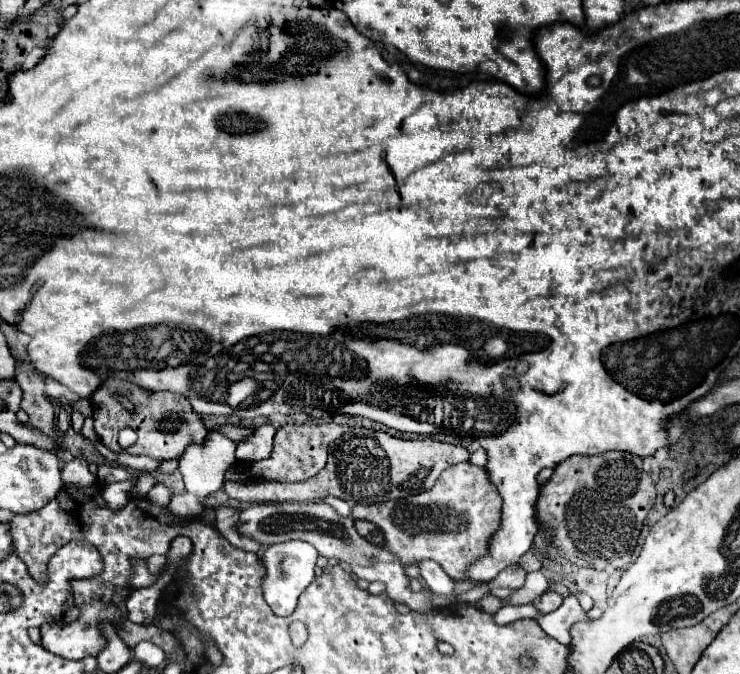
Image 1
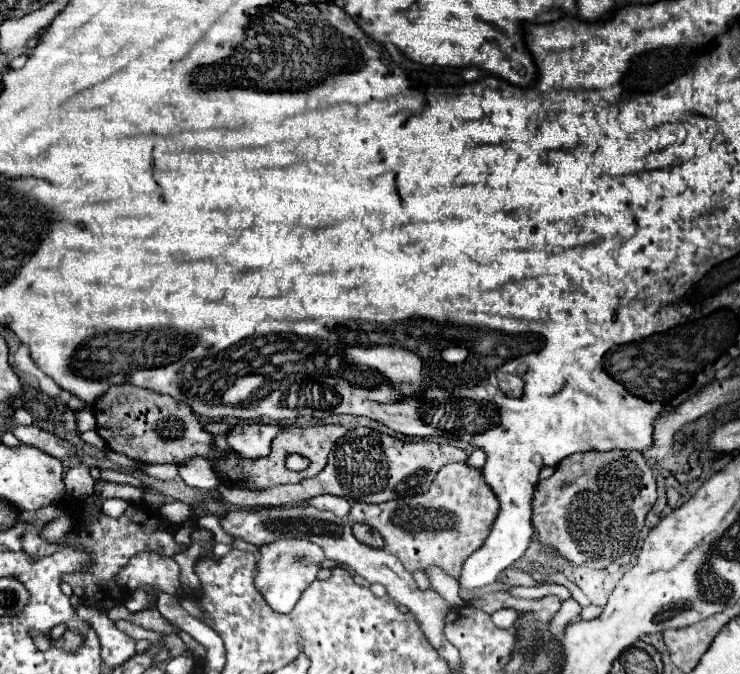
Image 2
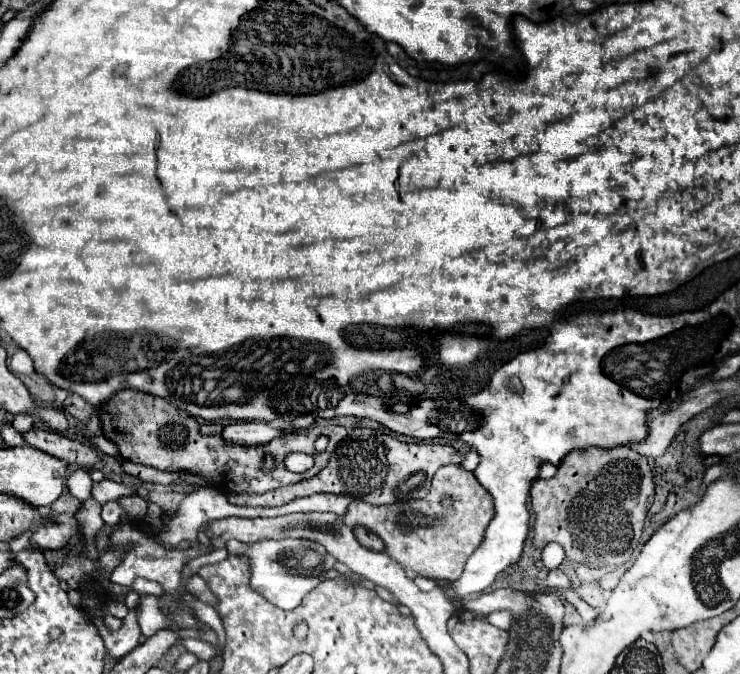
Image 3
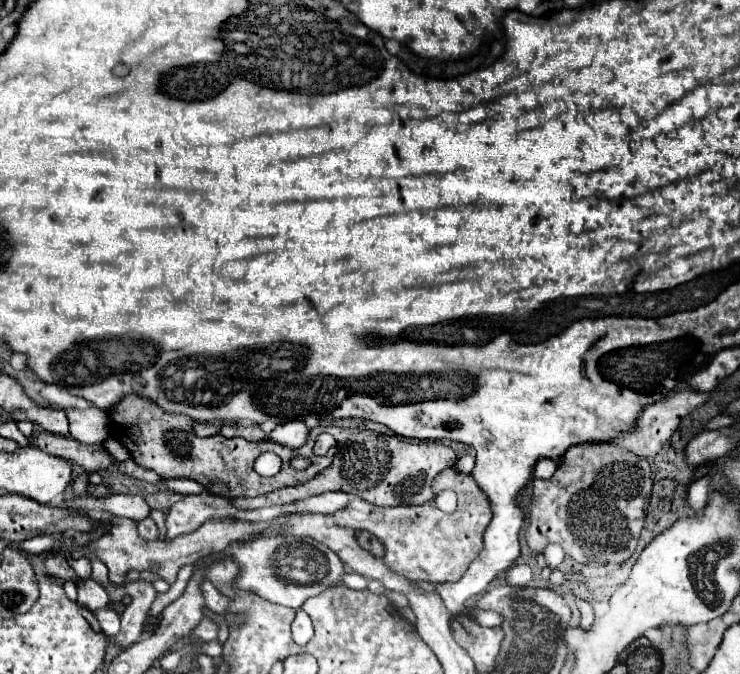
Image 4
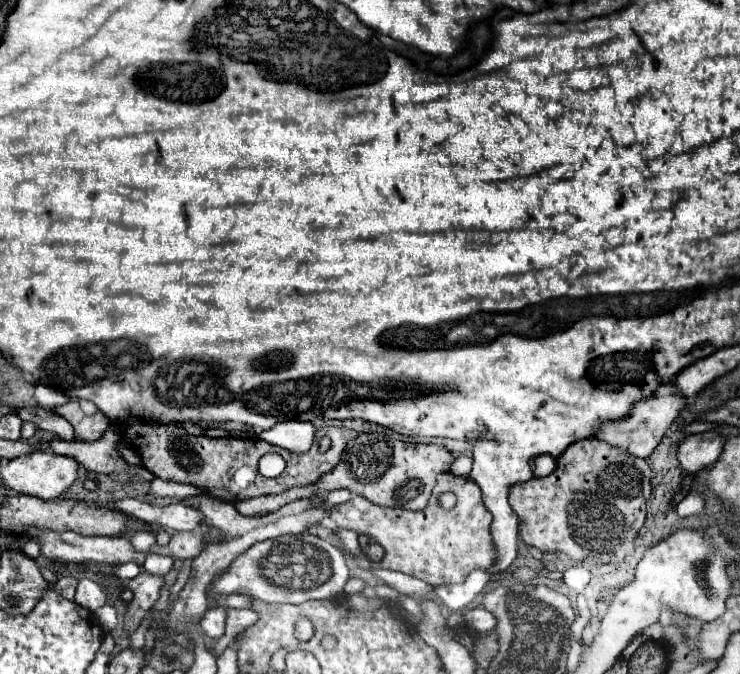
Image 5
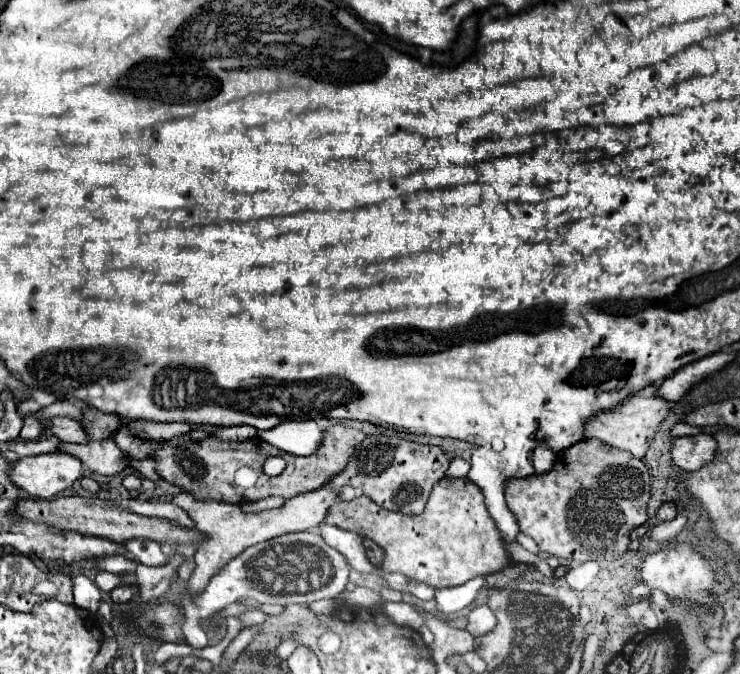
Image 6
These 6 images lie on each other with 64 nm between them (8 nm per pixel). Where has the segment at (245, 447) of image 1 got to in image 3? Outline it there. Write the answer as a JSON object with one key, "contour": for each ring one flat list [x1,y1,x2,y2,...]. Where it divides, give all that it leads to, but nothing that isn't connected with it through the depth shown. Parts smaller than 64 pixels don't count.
{"contour":[[236,422,224,426,222,438,230,444,244,444,244,446,258,446,258,444,268,444,280,434,280,428,274,424,248,424,248,422]]}

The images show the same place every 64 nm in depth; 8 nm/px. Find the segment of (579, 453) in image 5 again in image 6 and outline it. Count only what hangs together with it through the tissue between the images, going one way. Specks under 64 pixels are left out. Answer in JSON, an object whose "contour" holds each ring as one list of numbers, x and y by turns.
{"contour":[[580,440,576,442,574,446,570,446,568,450,560,452,558,454,558,460,554,462,552,470,544,472,544,474,532,474,528,478,518,478,518,480,508,480,506,482,506,490,504,490,504,496,506,496,506,504,510,508,510,512,516,516,518,520,518,526,520,526,520,532,532,536,540,548,540,552,546,552,546,554,552,554,552,556,558,556,558,558,566,558,566,560,572,560,572,562,586,562,586,560,612,560,612,558,620,558,626,554,628,546,630,546,630,532,638,526,642,526,646,520,648,520,648,500,650,500,650,474,648,474,648,468,644,466,644,462,640,460,634,460,632,454,628,454,626,450,620,450,620,448,614,448,614,446,608,446,600,440]]}

